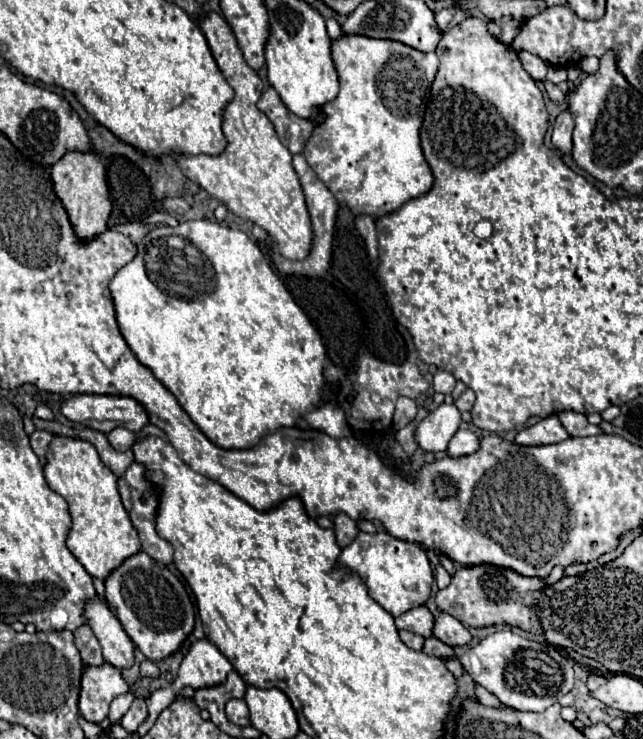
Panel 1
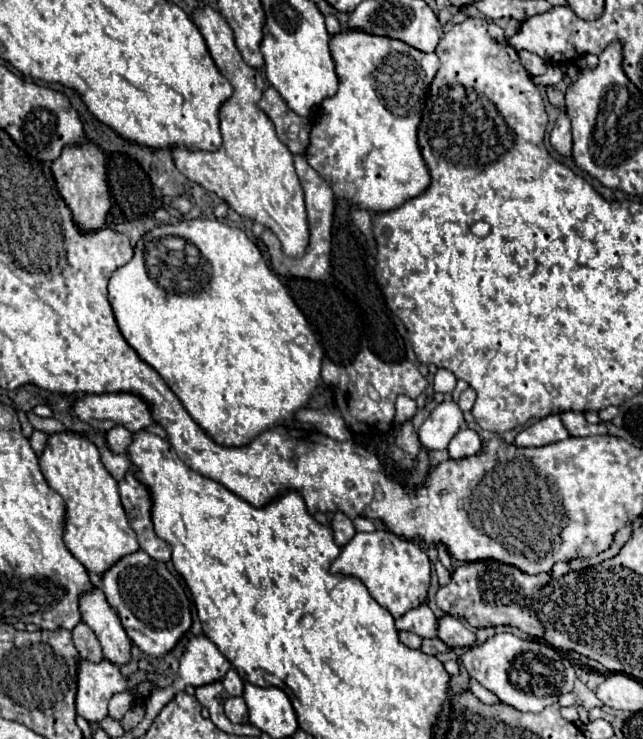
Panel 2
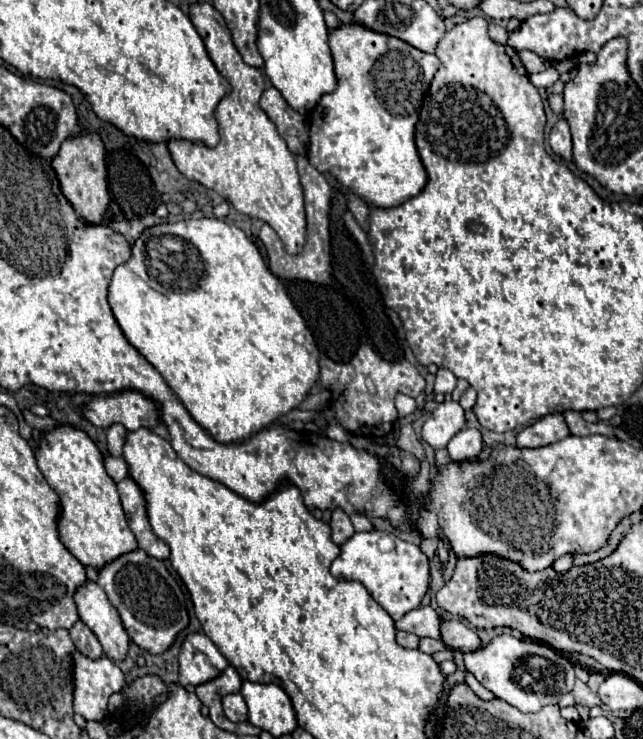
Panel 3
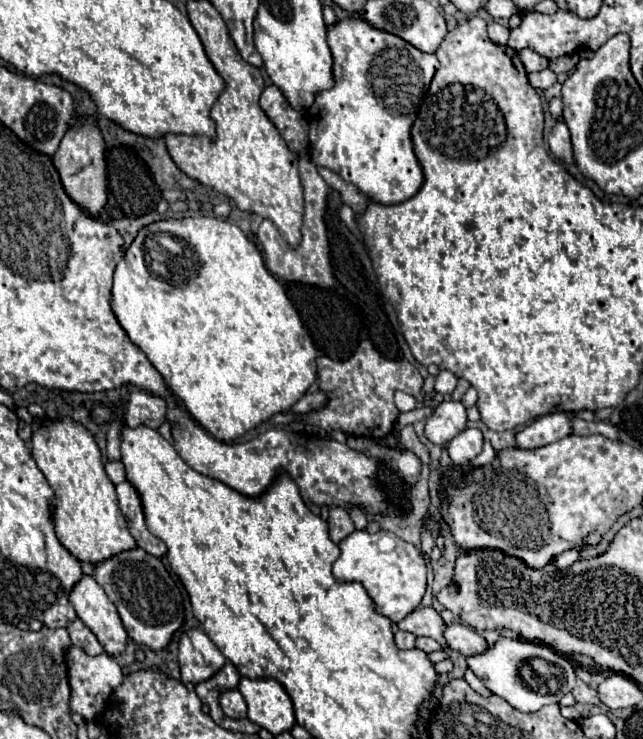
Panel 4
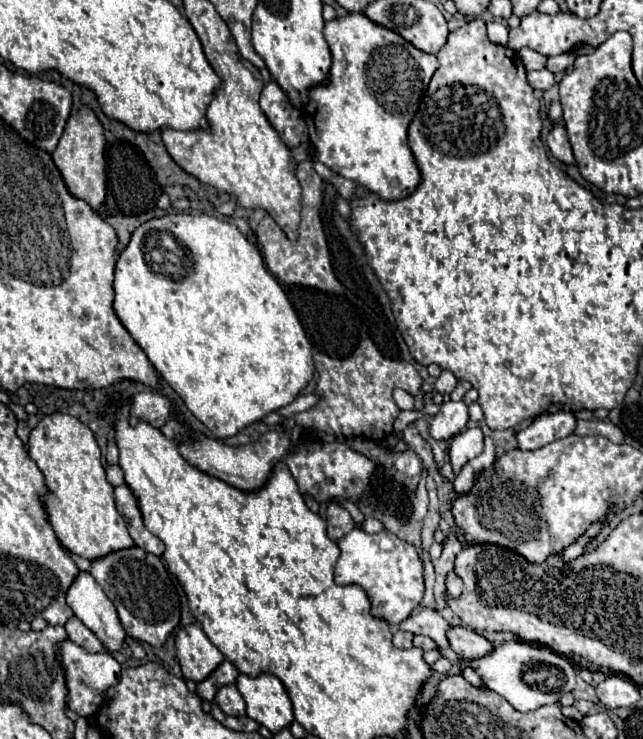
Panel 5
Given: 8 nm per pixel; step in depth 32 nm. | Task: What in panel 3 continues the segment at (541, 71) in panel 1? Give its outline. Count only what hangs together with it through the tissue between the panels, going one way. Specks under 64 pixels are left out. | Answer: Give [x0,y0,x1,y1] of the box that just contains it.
[518,50,550,74]

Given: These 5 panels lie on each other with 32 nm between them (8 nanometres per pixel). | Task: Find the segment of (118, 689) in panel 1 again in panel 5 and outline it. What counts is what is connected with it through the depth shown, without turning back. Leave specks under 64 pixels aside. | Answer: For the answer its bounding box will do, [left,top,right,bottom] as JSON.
[60,640,120,718]

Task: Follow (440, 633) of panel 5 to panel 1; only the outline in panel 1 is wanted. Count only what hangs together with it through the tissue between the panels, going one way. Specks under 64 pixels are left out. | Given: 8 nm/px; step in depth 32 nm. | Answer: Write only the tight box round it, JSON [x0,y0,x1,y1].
[396,606,434,638]

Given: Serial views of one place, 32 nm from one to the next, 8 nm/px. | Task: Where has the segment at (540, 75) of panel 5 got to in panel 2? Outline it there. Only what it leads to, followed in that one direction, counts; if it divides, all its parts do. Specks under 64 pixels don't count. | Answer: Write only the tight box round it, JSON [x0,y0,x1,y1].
[532,64,564,86]

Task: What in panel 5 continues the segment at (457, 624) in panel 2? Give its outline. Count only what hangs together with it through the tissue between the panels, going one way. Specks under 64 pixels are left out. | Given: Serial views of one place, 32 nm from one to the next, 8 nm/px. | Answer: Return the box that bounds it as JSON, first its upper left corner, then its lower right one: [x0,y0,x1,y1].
[446,626,492,660]

